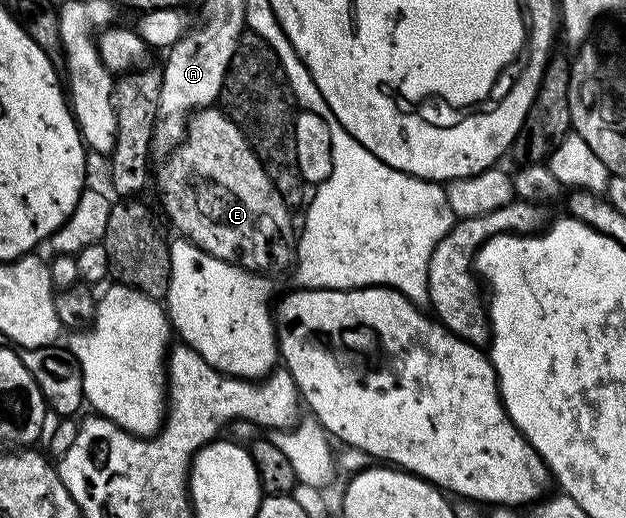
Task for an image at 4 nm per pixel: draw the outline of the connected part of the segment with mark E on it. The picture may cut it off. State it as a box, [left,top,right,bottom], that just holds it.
[157,108,295,276]

